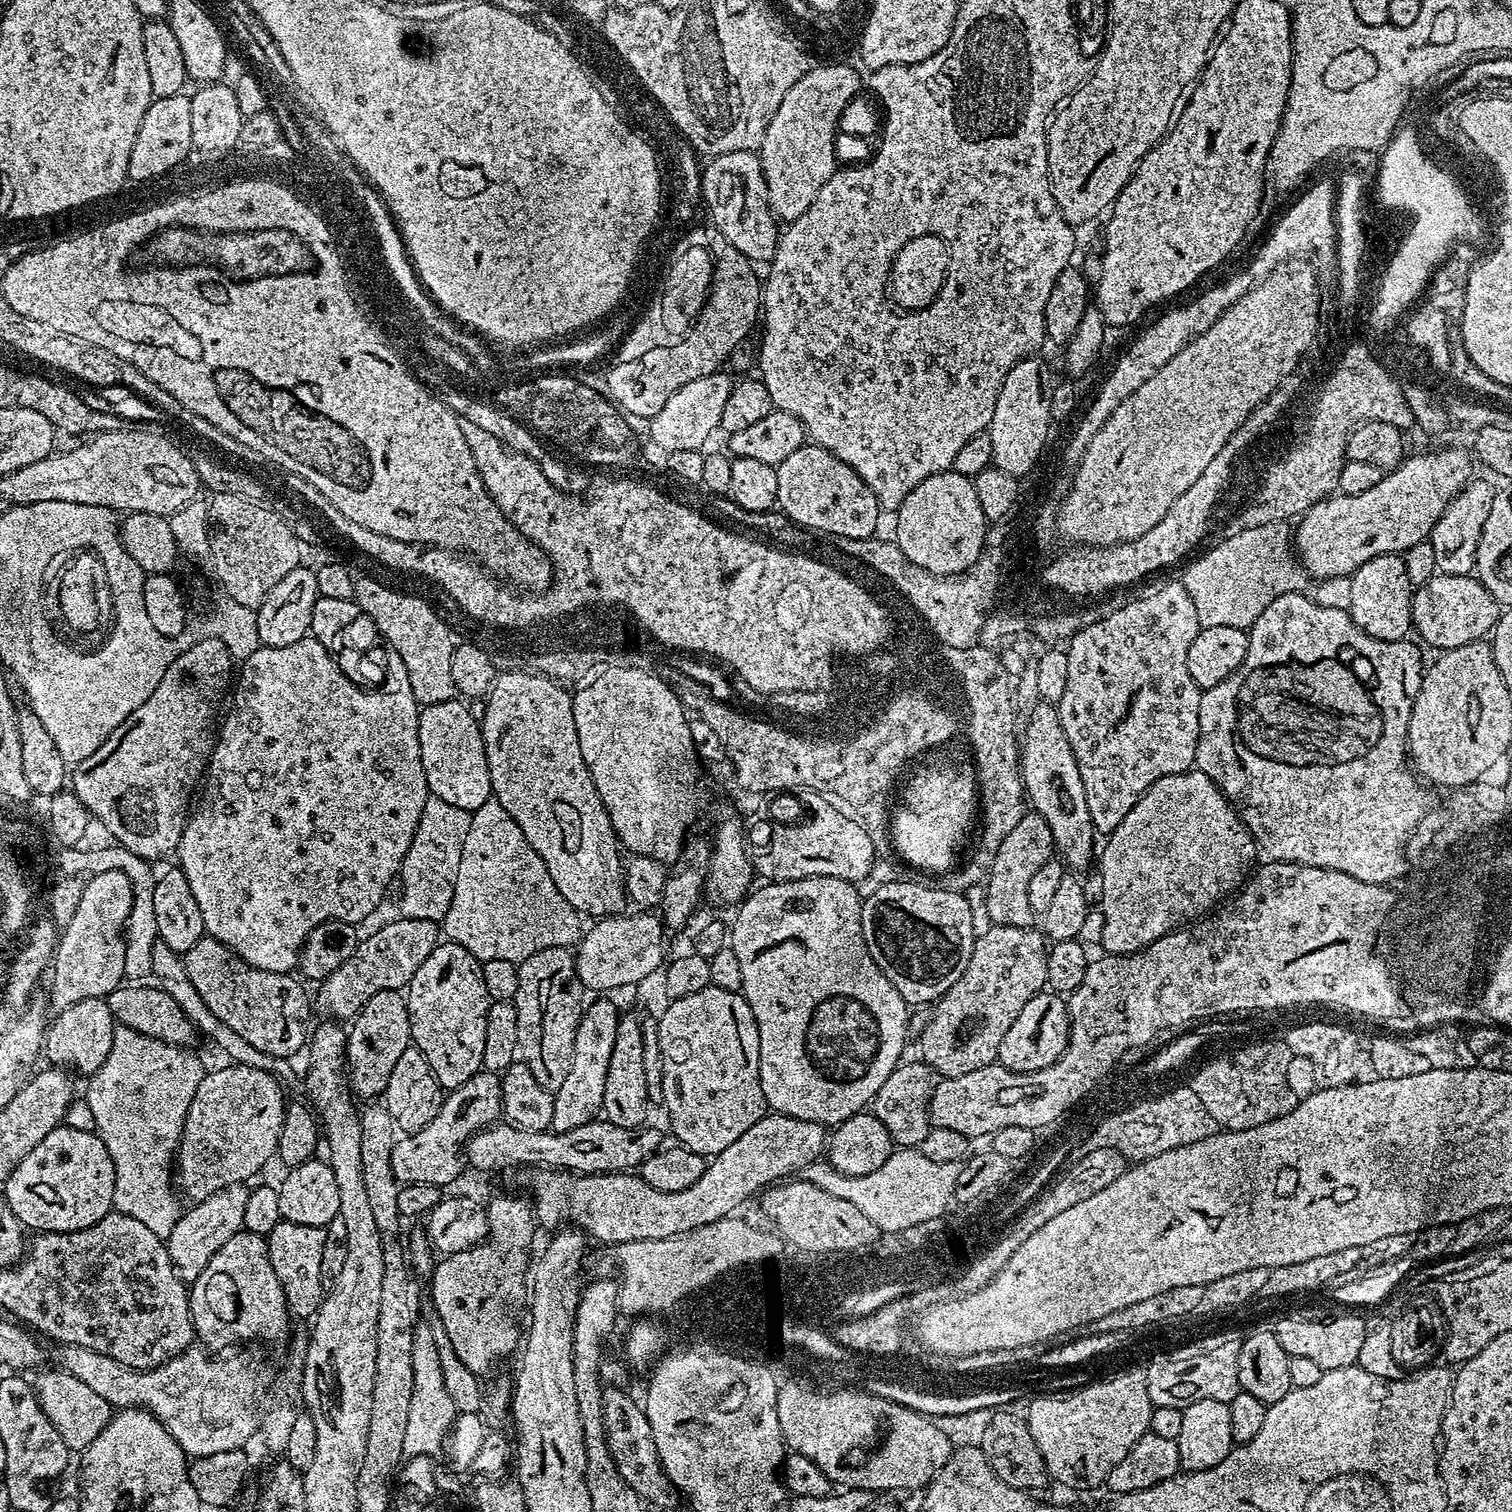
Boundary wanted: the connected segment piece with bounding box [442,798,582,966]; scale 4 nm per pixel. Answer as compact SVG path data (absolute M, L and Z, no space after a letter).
M496 799L482 802L470 816L454 894L442 921L443 935L470 950L478 961L502 958L518 966L538 950L575 945L582 935L580 920L581 913L558 894L546 862L526 842L518 822Z

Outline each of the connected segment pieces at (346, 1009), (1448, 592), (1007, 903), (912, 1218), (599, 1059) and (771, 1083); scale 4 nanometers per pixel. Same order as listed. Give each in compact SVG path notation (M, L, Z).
M401 915L398 920L381 926L377 932L357 943L354 954L334 970L325 980L319 981L320 988L314 992L314 1004L324 1011L323 1015L340 1022L351 1021L360 1013L362 1006L374 994L382 990L404 990L414 978L418 966L430 958L430 954L441 943L442 932L434 921Z
M1435 574L1412 593L1412 626L1435 650L1466 646L1466 642L1485 639L1496 626L1498 605L1475 575Z
M1034 810L1025 811L1022 822L1010 830L1009 836L998 846L998 854L994 854L992 868L986 881L986 910L988 920L992 924L1005 924L1019 928L1033 927L1037 912L1030 910L1029 887L1030 878L1047 860L1053 859L1054 845L1050 826L1046 826L1046 818L1042 818Z
M900 1148L893 1151L890 1158L874 1174L847 1176L832 1169L827 1162L817 1162L806 1166L798 1173L799 1179L826 1190L826 1194L834 1194L838 1198L846 1198L846 1202L854 1202L870 1222L881 1233L900 1232L910 1226L918 1226L928 1219L938 1218L949 1211L956 1194L956 1179L960 1173L955 1164L930 1162L916 1148Z
M596 998L587 1005L574 1034L574 1062L570 1074L554 1094L554 1118L551 1131L566 1132L577 1129L601 1115L606 1094L606 1070L610 1070L610 1053L614 1051L614 1038L618 1034L621 1013L608 998Z
M811 876L801 880L781 880L768 882L751 893L735 909L736 921L730 924L730 946L734 954L738 954L738 962L742 965L742 986L740 992L754 1014L754 1022L758 1026L758 1042L760 1043L760 1081L764 1103L773 1112L781 1112L794 1118L802 1118L810 1122L818 1122L825 1126L839 1126L846 1118L865 1111L872 1099L882 1090L882 1082L890 1078L897 1064L901 1063L904 1052L904 1039L908 1036L908 1012L910 1005L904 1001L902 994L894 990L890 978L878 970L874 958L864 941L862 934L861 893L856 893L857 885L847 880L830 878L829 876Z

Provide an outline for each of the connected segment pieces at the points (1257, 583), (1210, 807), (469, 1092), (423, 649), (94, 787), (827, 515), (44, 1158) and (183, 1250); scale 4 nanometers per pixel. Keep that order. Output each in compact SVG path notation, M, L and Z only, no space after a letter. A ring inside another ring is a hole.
M1287 523L1244 530L1221 541L1182 575L1182 583L1194 602L1201 628L1234 626L1246 630L1275 598L1306 588L1308 576L1295 556L1292 530Z
M1199 770L1158 778L1158 782L1154 782L1154 786L1150 786L1144 791L1142 798L1134 806L1134 810L1130 810L1130 814L1126 814L1126 818L1122 818L1120 825L1105 840L1108 841L1104 844L1104 853L1101 856L1099 853L1098 856L1100 912L1104 915L1104 929L1100 932L1100 940L1104 943L1103 951L1114 956L1127 956L1130 952L1141 952L1143 948L1150 946L1158 938L1162 938L1168 931L1187 925L1189 922L1211 913L1225 897L1235 893L1245 883L1246 877L1253 871L1254 865L1257 863L1256 856L1258 857L1256 841L1248 833L1245 824L1240 821L1237 809L1228 803L1226 797L1216 787L1216 783L1210 778L1206 778L1206 774L1202 774Z
M478 1071L462 1086L451 1089L445 1095L438 1114L434 1114L431 1122L426 1122L422 1130L401 1135L393 1148L393 1174L398 1185L435 1184L446 1186L452 1184L460 1176L460 1171L466 1168L466 1145L475 1133L495 1125L501 1119L504 1103L502 1102L501 1077L495 1072Z
M356 576L356 605L370 614L376 624L377 633L389 645L391 651L406 662L406 674L410 674L410 690L416 703L437 704L453 699L457 695L454 677L450 675L450 661L458 643L452 637L448 624L420 596L411 596L408 592L399 592L396 588L387 588L380 580L372 576Z
M208 638L205 641L198 642L197 645L191 646L190 650L186 650L178 654L174 662L170 662L170 670L166 670L166 674L162 674L162 682L158 682L158 686L154 689L154 694L150 694L150 698L146 698L146 702L142 702L142 706L138 706L138 710L134 710L134 714L130 714L130 718L126 718L117 726L104 742L90 754L88 758L77 763L74 771L70 776L70 788L76 793L78 799L81 800L82 806L86 808L91 819L97 824L100 823L110 835L113 836L115 843L121 848L130 850L130 854L138 854L144 860L149 862L157 862L163 856L168 856L177 851L182 838L182 830L186 826L190 815L190 807L188 803L193 803L194 793L197 791L198 785L201 783L202 777L205 775L208 767L208 760L212 756L212 748L216 745L216 737L218 735L218 716L216 720L216 711L220 708L220 699L225 696L230 688L230 681L234 676L234 659L228 652L228 645L218 638Z
M805 442L800 448L794 450L785 461L775 467L778 474L778 498L776 503L779 511L785 512L796 524L801 524L817 534L830 536L830 538L870 539L877 535L876 527L880 524L882 509L880 503L862 478L846 462L834 458L825 448L817 444Z
M61 1126L50 1130L50 1134L46 1134L46 1138L42 1138L42 1142L38 1142L38 1146L34 1146L34 1150L30 1150L30 1154L26 1154L18 1166L14 1166L10 1178L3 1181L2 1198L25 1229L33 1233L81 1232L83 1228L94 1226L94 1222L106 1218L106 1214L113 1211L115 1185L114 1162L102 1138L95 1132Z
M247 1183L226 1186L222 1190L210 1194L210 1198L195 1201L189 1212L181 1211L174 1230L170 1230L170 1234L166 1238L172 1265L176 1267L181 1280L185 1282L197 1280L202 1274L202 1270L206 1270L210 1258L214 1258L214 1254L218 1254L218 1250L222 1250L222 1246L226 1246L226 1242L230 1242L230 1238L234 1238L234 1234L242 1231L249 1191Z

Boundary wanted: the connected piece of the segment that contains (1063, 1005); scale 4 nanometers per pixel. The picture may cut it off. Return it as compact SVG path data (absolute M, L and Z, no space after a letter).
M1051 990L1039 992L1026 1006L1022 1006L1014 1026L1006 1030L998 1062L1011 1072L1033 1072L1042 1070L1054 1062L1068 1048L1068 1036L1072 1032L1072 1020L1068 1017L1068 1002L1063 995Z

